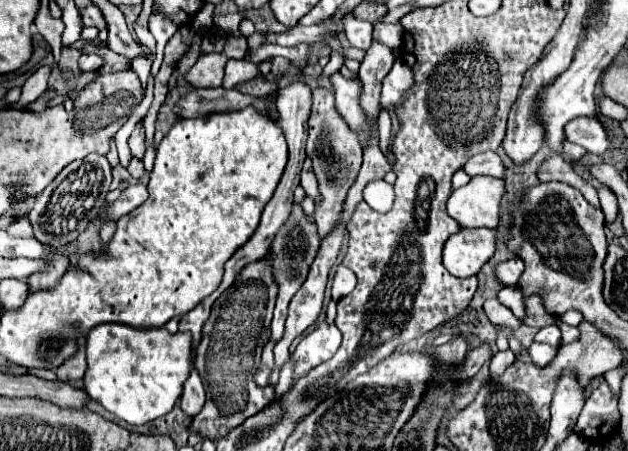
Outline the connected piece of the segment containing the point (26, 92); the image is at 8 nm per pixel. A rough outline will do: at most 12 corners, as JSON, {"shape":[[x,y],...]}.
{"shape":[[41,66],[22,87],[17,110],[47,89],[50,66]]}

